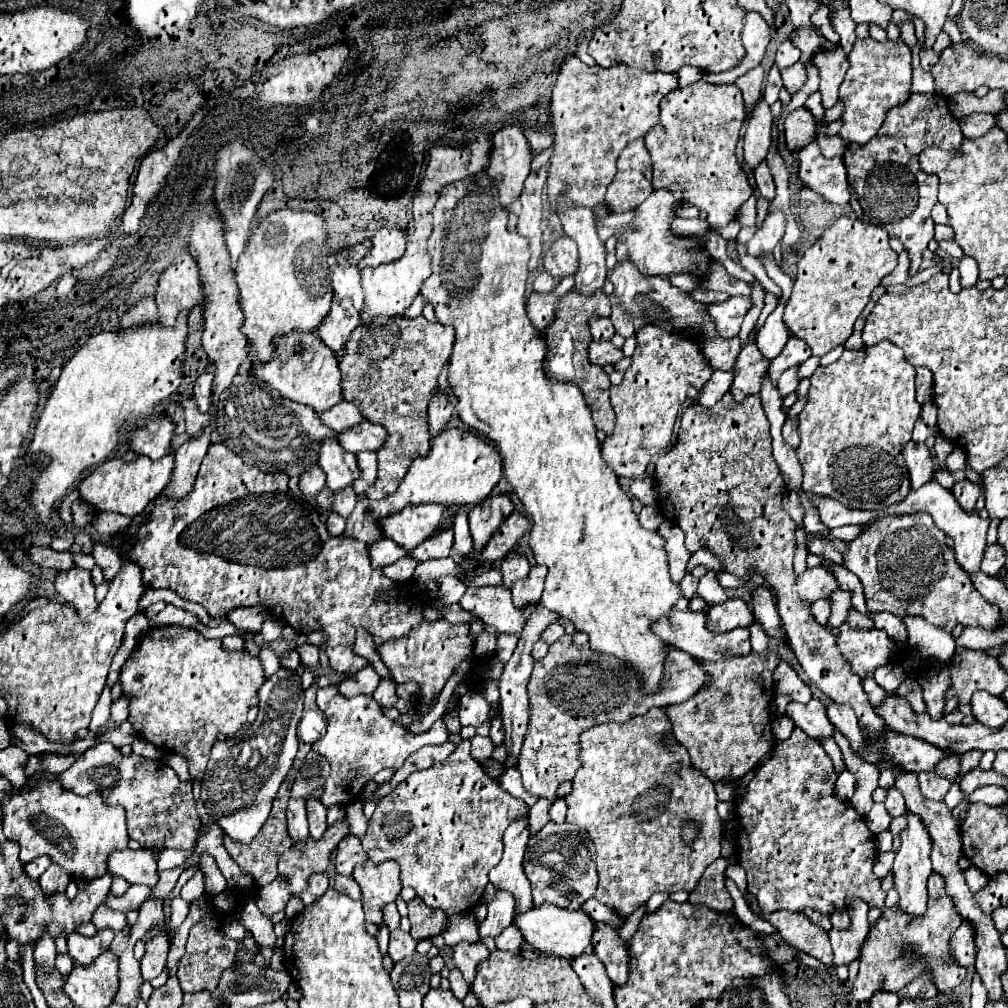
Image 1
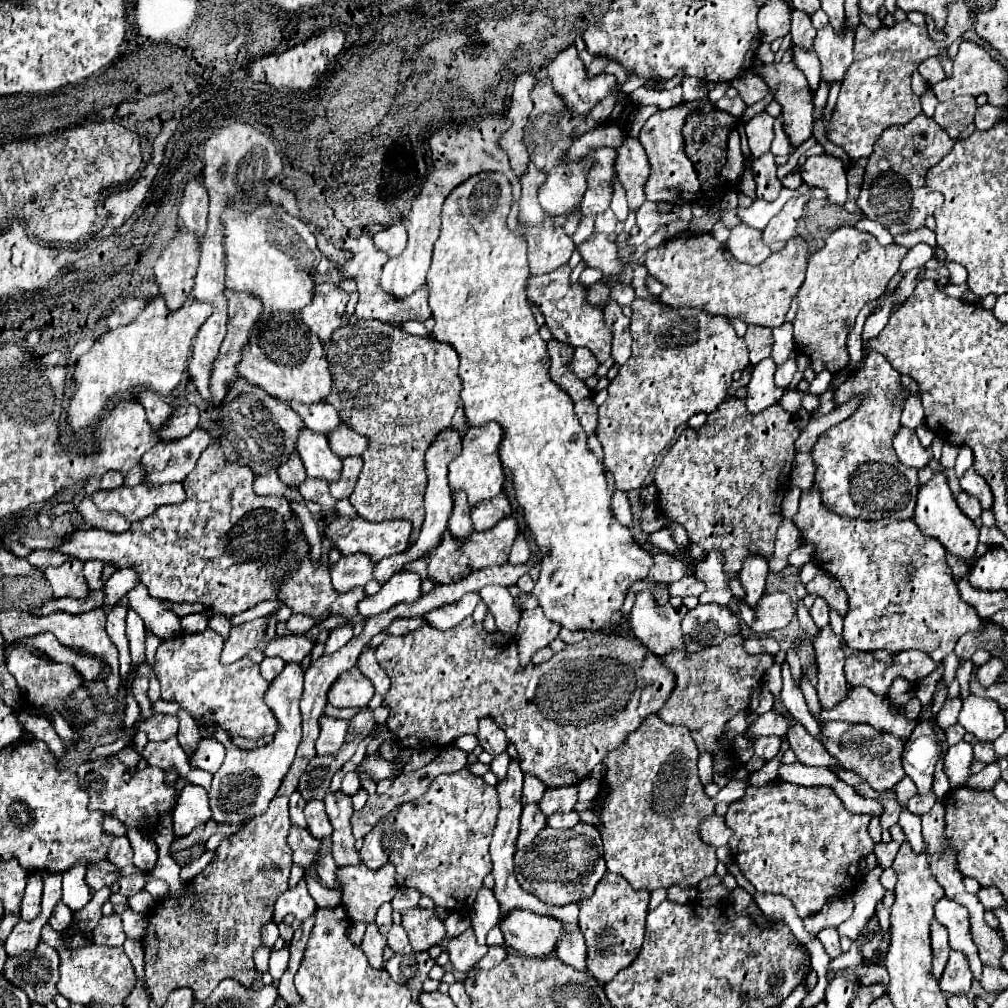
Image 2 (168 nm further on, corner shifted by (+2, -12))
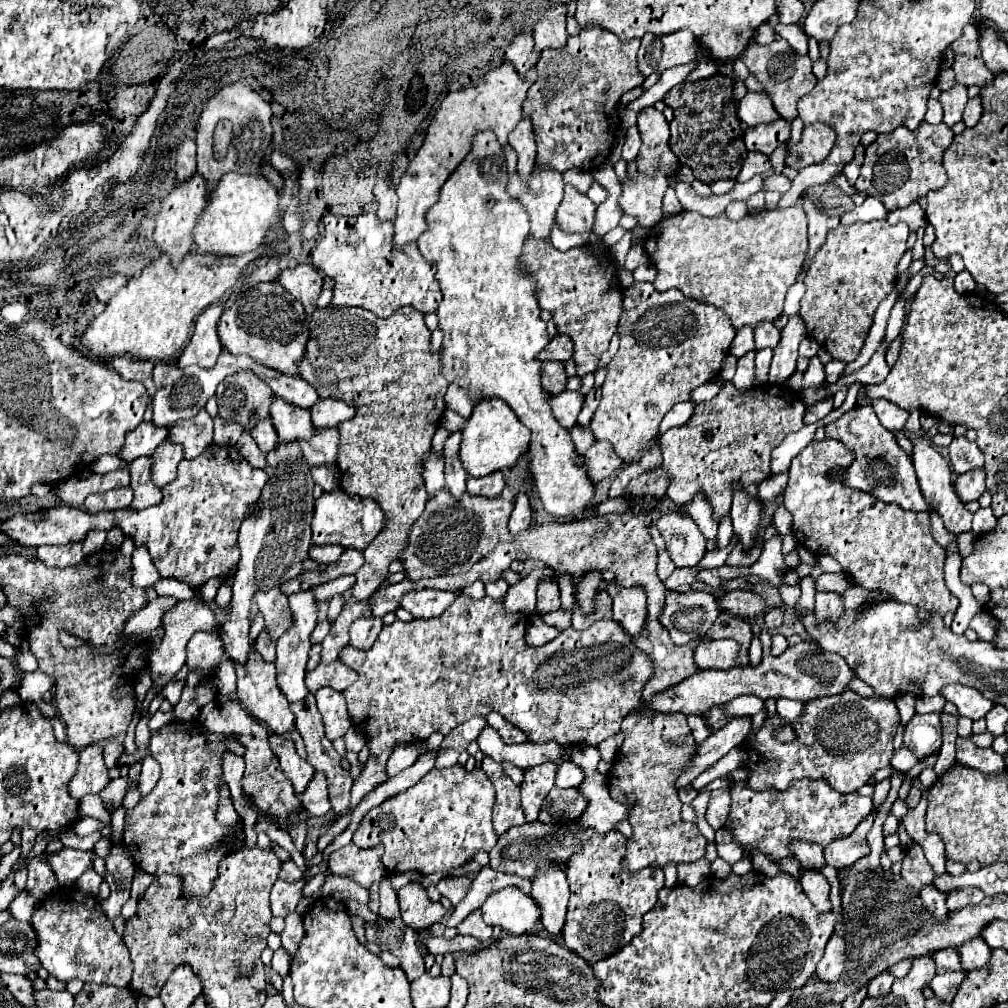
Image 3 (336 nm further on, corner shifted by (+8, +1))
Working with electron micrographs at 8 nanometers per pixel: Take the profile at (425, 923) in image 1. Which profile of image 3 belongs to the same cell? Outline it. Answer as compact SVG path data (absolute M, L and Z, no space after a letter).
M412 882L398 890L400 900L400 916L406 926L414 930L428 930L432 924L442 922L446 908L440 902L432 902L426 894L426 890Z

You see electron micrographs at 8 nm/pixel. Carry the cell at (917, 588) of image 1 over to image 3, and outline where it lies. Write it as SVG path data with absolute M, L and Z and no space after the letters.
M826 438L820 442L812 442L792 460L788 470L790 482L784 490L784 506L792 514L792 532L796 540L812 554L834 556L844 566L844 570L858 582L858 586L866 590L878 588L884 594L894 596L894 600L898 602L916 604L920 608L920 616L924 618L928 618L930 612L938 612L940 616L944 616L946 612L954 612L958 608L958 598L946 588L942 580L942 564L946 560L946 550L930 534L930 514L902 510L896 504L884 504L872 494L848 488L840 476L836 476L834 480L830 478L830 472L836 468L844 474L854 462L854 458L856 452L848 450L842 440Z

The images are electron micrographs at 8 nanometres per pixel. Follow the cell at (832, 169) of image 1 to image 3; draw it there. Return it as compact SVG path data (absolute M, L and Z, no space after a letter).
M806 124L800 142L786 146L786 166L802 170L810 164L824 162L834 146L834 140L836 134L826 124Z

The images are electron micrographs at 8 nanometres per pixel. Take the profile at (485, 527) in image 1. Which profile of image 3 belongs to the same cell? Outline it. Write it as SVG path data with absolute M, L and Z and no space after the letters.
M492 472L482 478L468 476L468 492L474 496L484 496L484 498L494 498L502 492L504 488L504 476L502 472Z

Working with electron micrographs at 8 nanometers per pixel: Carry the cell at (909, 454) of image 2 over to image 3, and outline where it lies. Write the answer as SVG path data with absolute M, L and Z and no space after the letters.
M860 386L856 402L858 402L858 406L872 406L876 416L878 416L878 420L882 422L882 426L886 430L904 430L904 422L908 420L908 412L902 410L900 406L892 404L890 400L882 400L882 398L870 400L866 396L866 388Z

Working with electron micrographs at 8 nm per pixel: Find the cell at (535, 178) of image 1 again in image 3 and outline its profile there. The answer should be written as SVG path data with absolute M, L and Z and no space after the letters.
M522 118L520 124L510 132L508 142L518 154L518 172L522 174L522 178L526 178L534 168L534 130L532 130L532 120Z

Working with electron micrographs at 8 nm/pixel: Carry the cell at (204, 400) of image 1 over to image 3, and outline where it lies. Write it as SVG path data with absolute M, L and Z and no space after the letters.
M142 422L140 428L128 432L118 458L122 462L130 464L138 456L150 456L166 436L168 436L168 432L164 432L164 428L156 428L150 422Z

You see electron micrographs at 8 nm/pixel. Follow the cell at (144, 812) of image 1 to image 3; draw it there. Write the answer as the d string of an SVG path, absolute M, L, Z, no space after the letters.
M92 744L80 752L78 770L68 784L68 794L76 800L86 794L100 794L108 784L108 770L102 760L102 746Z

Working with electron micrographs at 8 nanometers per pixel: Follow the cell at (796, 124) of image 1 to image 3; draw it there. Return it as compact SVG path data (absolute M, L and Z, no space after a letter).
M774 40L770 46L760 46L760 44L750 46L742 56L742 60L748 66L748 70L756 76L756 80L762 84L764 92L768 92L768 96L772 98L776 112L784 120L792 122L798 116L796 112L798 100L816 86L816 76L812 74L810 56L802 56L794 52L786 40Z

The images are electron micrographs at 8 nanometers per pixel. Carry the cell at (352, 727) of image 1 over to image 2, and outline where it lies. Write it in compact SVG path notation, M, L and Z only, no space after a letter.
M322 715L320 717L320 737L316 739L316 753L324 757L338 755L344 745L348 729L350 729L348 719L336 719L336 717Z

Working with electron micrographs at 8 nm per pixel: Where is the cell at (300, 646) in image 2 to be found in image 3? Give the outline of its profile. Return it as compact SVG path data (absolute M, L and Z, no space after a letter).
M278 586L264 590L264 592L256 592L254 600L260 608L260 612L266 618L266 630L270 634L272 640L278 640L288 624L290 624L290 608L288 608L288 596L280 592Z

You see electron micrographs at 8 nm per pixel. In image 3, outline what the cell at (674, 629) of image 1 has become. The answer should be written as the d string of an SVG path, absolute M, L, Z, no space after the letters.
M610 584L606 592L612 598L614 620L630 634L636 636L646 620L646 596L642 588L622 588Z

